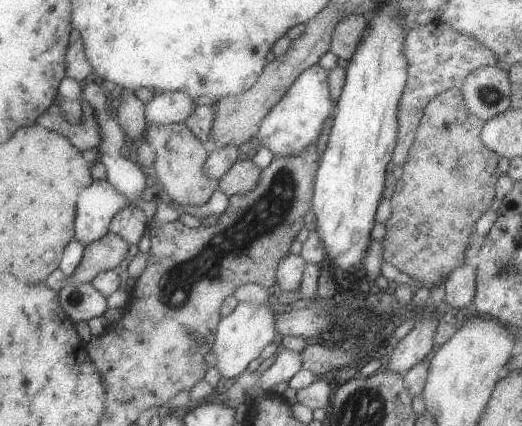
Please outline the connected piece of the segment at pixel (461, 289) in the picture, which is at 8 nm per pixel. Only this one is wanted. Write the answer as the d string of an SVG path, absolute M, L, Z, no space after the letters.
M465 262L453 270L443 283L446 301L457 308L468 307L476 293L476 267Z

